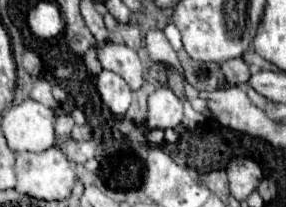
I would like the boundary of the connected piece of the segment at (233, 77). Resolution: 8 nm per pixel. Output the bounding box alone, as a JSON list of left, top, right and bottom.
[221,57,251,85]

